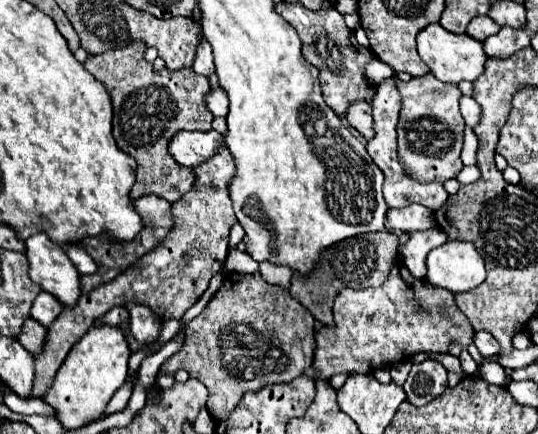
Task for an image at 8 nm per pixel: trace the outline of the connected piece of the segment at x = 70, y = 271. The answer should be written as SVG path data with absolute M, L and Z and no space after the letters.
M33 235L25 241L29 275L43 291L61 301L63 307L73 307L81 295L81 275L67 257L63 247L49 243L47 235Z

